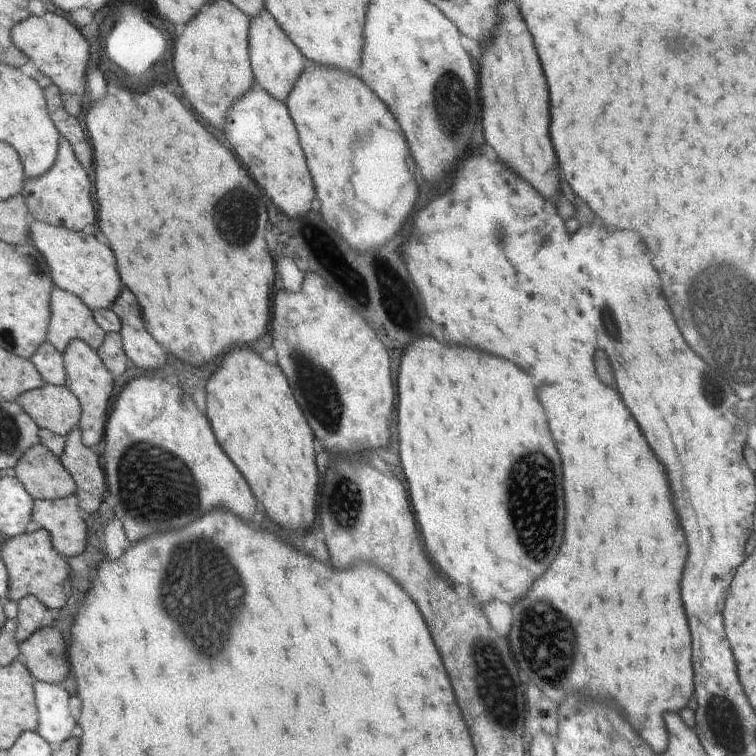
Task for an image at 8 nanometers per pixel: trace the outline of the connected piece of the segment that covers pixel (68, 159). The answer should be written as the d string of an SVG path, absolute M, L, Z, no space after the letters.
M64 137L61 140L62 156L58 157L57 164L48 175L40 179L27 180L25 190L28 204L31 208L32 220L44 221L59 227L68 227L72 230L86 230L98 220L94 196L92 196L92 180L88 170L82 166L73 144Z

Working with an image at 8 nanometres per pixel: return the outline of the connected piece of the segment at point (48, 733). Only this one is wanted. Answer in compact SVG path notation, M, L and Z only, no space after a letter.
M40 680L36 684L36 692L41 712L41 726L38 731L56 750L61 747L58 744L72 738L76 728L76 720L72 718L70 692L63 686Z

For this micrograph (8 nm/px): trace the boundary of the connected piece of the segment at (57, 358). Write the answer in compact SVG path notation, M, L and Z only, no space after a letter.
M44 343L32 360L48 383L68 386L65 353L60 352L52 343Z

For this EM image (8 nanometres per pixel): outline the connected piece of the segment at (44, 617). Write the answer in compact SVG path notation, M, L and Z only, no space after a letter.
M36 595L25 596L19 602L19 627L17 639L20 644L41 628L52 627L58 614L50 610Z

